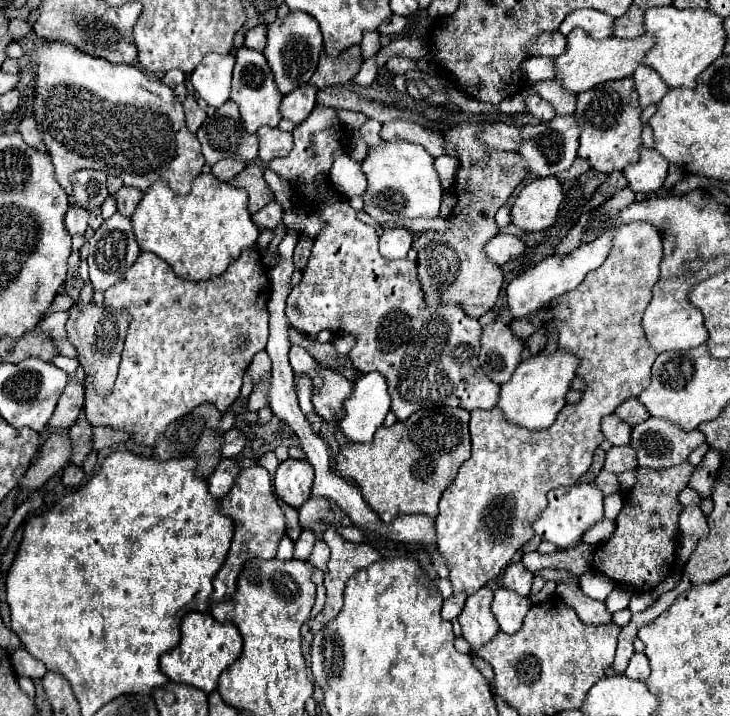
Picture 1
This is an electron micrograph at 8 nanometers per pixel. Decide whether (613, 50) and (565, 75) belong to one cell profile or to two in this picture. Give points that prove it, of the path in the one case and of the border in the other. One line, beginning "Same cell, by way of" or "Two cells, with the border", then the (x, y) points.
Same cell, by way of (576, 64)

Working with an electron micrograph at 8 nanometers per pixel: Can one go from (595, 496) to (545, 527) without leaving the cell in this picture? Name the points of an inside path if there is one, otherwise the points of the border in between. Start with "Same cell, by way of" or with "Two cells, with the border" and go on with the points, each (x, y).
Same cell, by way of (580, 493)

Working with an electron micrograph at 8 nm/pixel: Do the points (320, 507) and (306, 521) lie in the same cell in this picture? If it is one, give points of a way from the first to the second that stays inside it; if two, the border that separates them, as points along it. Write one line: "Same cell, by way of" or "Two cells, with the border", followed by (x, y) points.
Same cell, by way of (312, 512)

